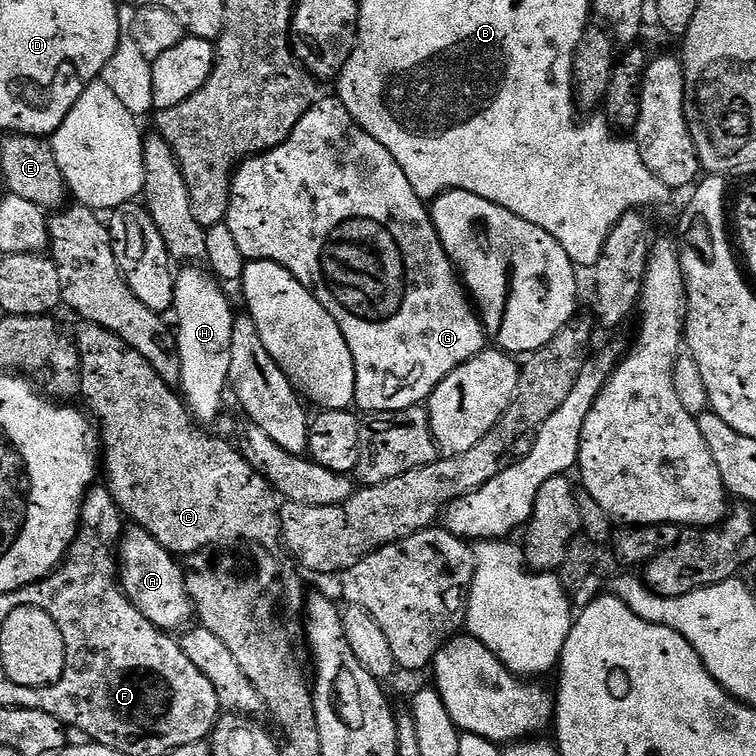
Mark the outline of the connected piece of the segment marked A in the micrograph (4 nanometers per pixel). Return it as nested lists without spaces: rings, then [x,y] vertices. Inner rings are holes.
[[[132,526],[120,538],[118,549],[120,587],[128,595],[129,602],[155,628],[169,634],[176,634],[187,629],[194,620],[194,609],[188,593],[186,572],[176,563],[178,563],[177,557],[173,553],[167,552],[146,530]]]

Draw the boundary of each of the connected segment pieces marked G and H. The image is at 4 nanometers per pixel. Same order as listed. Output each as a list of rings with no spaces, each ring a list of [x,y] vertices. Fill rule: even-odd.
[[[338,98],[332,100],[317,99],[316,105],[308,111],[303,120],[294,126],[290,138],[282,146],[261,156],[253,156],[235,169],[232,178],[232,203],[228,206],[227,224],[230,234],[242,250],[245,261],[269,260],[294,274],[322,306],[338,322],[338,330],[342,330],[342,338],[346,338],[346,346],[350,346],[350,354],[354,358],[354,374],[356,375],[355,407],[364,414],[395,414],[398,410],[406,410],[423,405],[436,387],[450,373],[458,370],[470,358],[485,351],[486,333],[483,319],[478,315],[473,301],[470,299],[452,260],[446,254],[442,242],[438,238],[438,230],[434,230],[434,222],[429,205],[414,194],[414,186],[410,186],[410,178],[402,174],[402,166],[394,162],[394,154],[378,142],[378,138],[370,138],[366,130],[346,110],[346,106]]]
[[[184,266],[184,268],[175,273],[176,278],[176,289],[174,290],[174,302],[172,303],[174,309],[174,317],[176,316],[176,324],[175,327],[178,331],[175,333],[176,338],[176,349],[178,350],[178,354],[180,355],[180,382],[178,385],[179,391],[182,393],[182,399],[185,404],[188,406],[188,411],[192,413],[193,417],[201,425],[208,426],[208,423],[211,420],[216,420],[220,416],[220,407],[224,404],[224,388],[229,387],[228,375],[230,374],[230,338],[234,335],[234,322],[236,321],[236,316],[234,315],[234,311],[232,312],[232,304],[228,301],[228,296],[223,292],[221,281],[217,280],[215,276],[212,275],[211,271],[205,270],[200,266]]]

